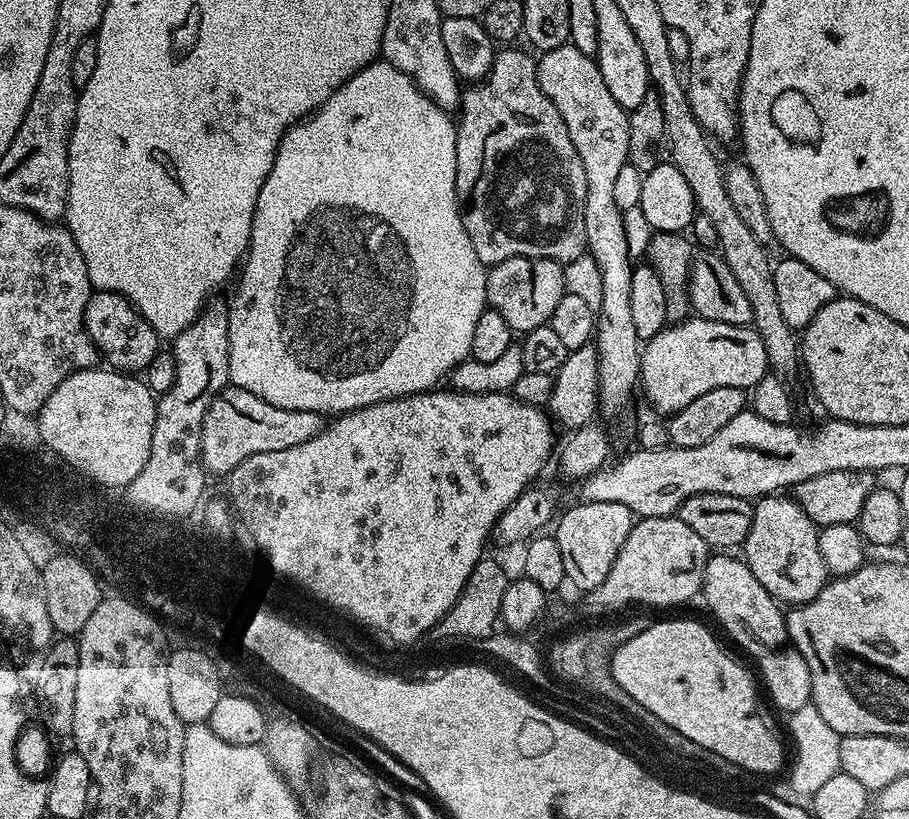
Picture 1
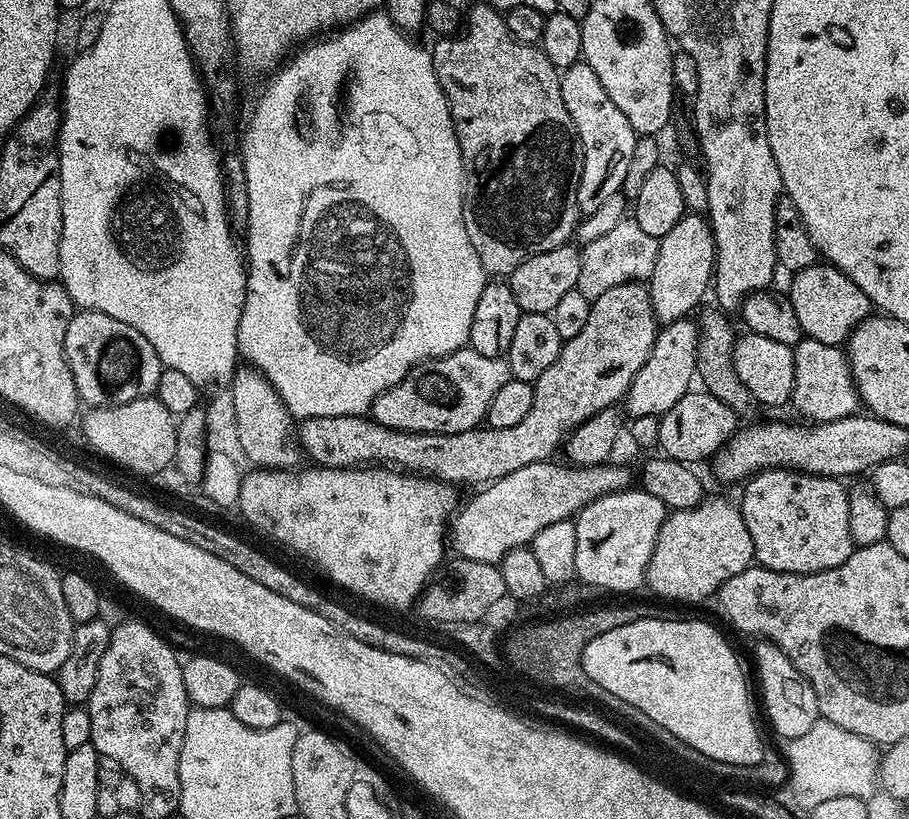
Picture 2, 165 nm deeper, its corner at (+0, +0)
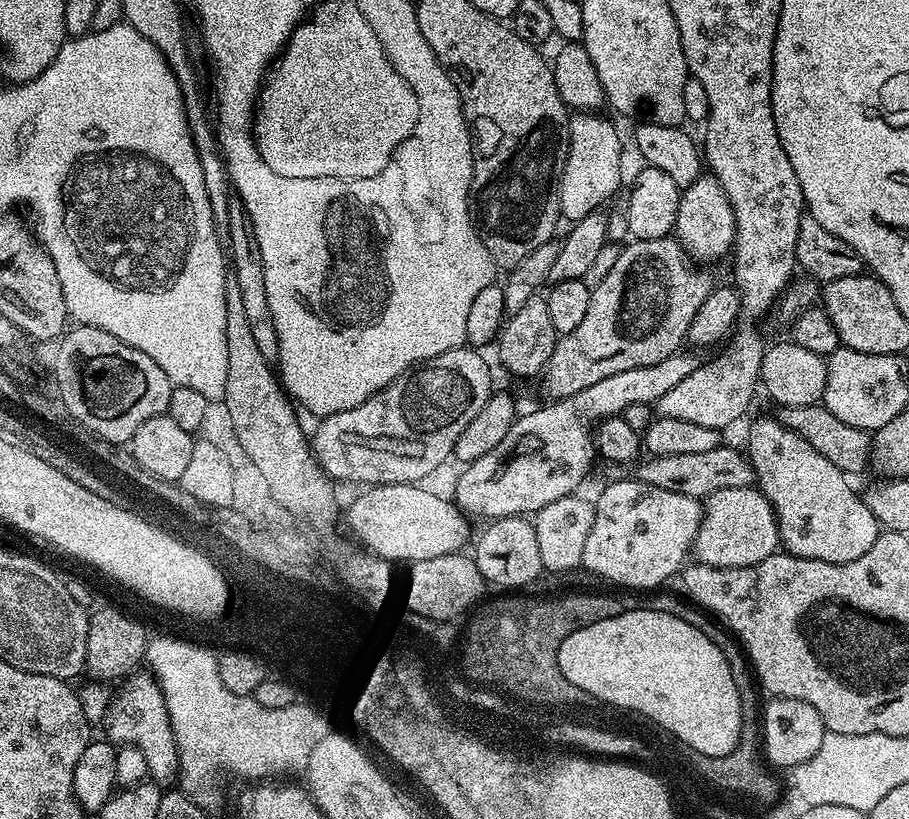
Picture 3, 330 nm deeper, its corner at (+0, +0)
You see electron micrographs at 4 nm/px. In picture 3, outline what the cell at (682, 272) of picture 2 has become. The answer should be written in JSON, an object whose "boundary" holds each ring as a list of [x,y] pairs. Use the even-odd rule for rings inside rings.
{"boundary":[[[700,175],[689,188],[681,191],[674,235],[693,261],[704,266],[731,253],[736,242],[734,210],[730,206],[730,198],[726,198],[722,186],[712,175]]]}

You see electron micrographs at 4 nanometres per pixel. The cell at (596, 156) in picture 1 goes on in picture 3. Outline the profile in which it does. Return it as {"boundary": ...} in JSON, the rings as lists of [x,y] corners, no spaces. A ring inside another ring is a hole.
{"boundary":[[[580,110],[568,121],[568,157],[560,175],[560,215],[565,221],[575,222],[586,214],[603,209],[604,203],[620,188],[620,171],[624,168],[624,148],[620,145],[620,132],[607,120],[592,110]]]}

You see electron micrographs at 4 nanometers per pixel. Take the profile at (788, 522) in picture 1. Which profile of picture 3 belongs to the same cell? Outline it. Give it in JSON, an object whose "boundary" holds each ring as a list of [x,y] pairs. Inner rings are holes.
{"boundary":[[[775,415],[760,416],[752,424],[748,432],[748,448],[746,455],[752,463],[752,475],[755,487],[771,502],[776,515],[776,525],[780,531],[780,542],[783,551],[798,558],[814,558],[818,562],[854,562],[854,558],[862,558],[870,546],[879,538],[882,526],[870,514],[859,491],[852,489],[849,477],[830,458],[822,458],[806,438],[800,438],[794,430],[782,426]]]}

